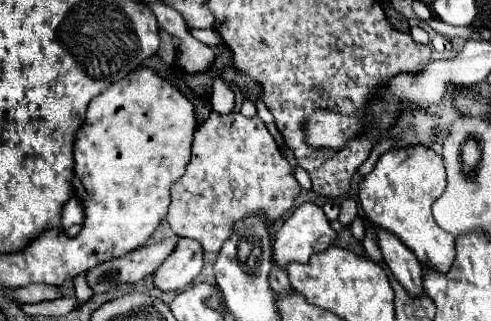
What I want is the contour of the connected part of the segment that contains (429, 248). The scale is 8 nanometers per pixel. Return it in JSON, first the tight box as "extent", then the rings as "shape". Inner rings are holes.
{"extent":[360,145,456,273],"shape":[[[422,145],[408,151],[390,149],[378,159],[374,171],[360,183],[360,205],[370,223],[396,235],[422,265],[434,269],[436,273],[450,271],[456,257],[454,237],[440,229],[432,217],[432,203],[442,195],[444,185],[446,175],[442,157],[432,149],[424,149]]]}

